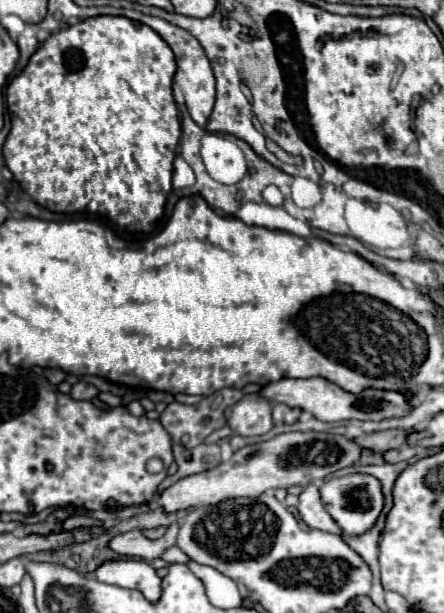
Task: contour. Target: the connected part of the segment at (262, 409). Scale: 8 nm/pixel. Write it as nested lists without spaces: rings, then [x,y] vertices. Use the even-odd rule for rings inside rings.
[[[249,394],[225,410],[229,428],[239,436],[261,436],[273,428],[271,402],[259,394]]]

